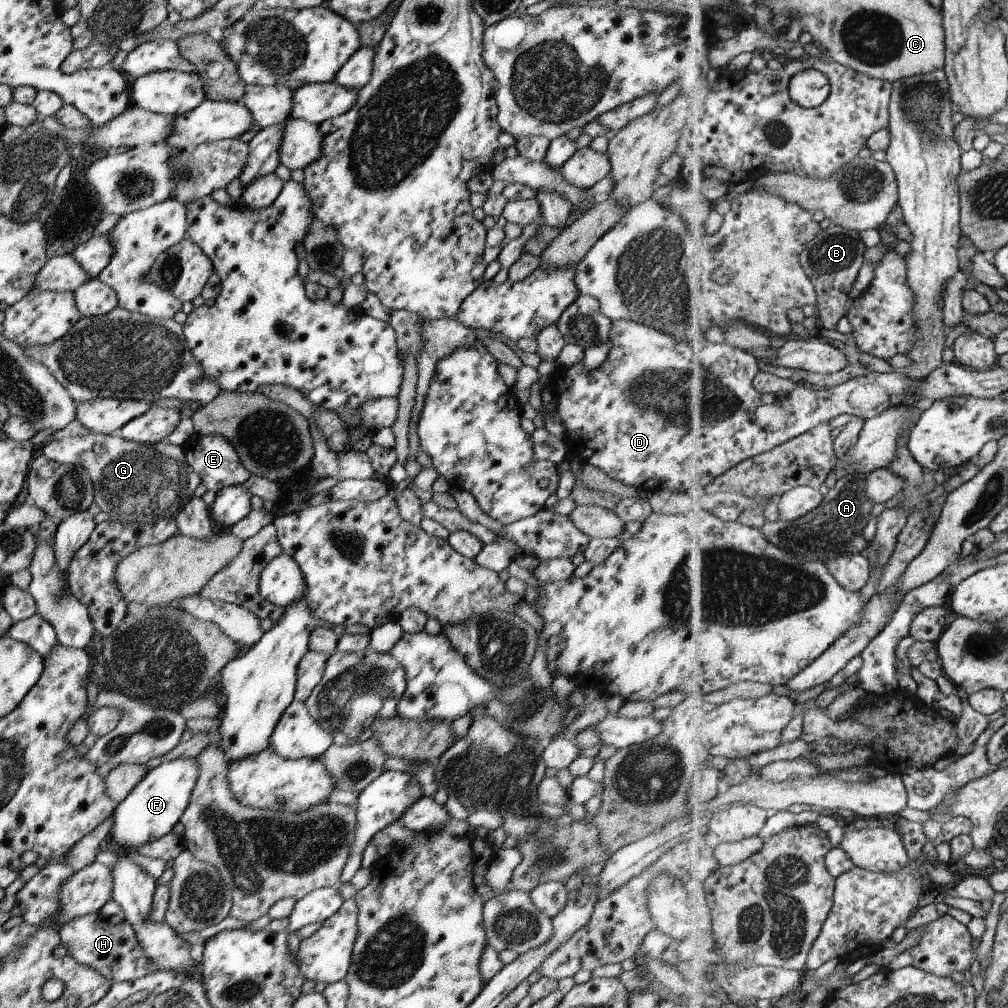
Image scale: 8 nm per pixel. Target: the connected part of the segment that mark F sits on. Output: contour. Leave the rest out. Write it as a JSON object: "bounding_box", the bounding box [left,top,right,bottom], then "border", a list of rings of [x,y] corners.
{"bounding_box":[108,758,199,851],"border":[[[194,758],[167,760],[149,770],[145,777],[127,794],[127,797],[114,806],[108,840],[116,847],[129,851],[139,848],[145,842],[157,840],[168,834],[179,823],[181,814],[189,804],[193,786],[197,782],[199,766]]]}

